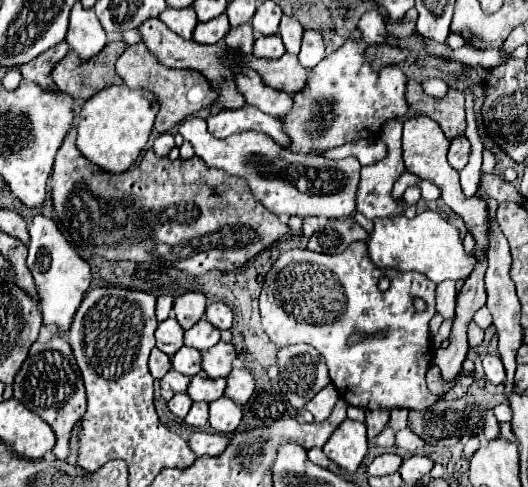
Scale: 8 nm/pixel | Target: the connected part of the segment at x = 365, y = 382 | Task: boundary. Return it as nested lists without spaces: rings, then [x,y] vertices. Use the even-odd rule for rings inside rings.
[[[353,242],[349,250],[341,254],[321,254],[311,250],[289,250],[283,252],[273,268],[267,272],[263,290],[259,296],[259,310],[261,310],[261,324],[265,334],[277,346],[289,346],[297,342],[311,344],[317,348],[329,368],[331,382],[337,386],[339,396],[363,410],[377,410],[377,408],[429,408],[437,402],[439,396],[433,396],[425,384],[425,372],[431,362],[431,342],[429,342],[429,320],[435,316],[435,282],[429,282],[425,274],[409,272],[397,274],[395,270],[375,270],[373,262],[365,254],[365,242]],[[387,276],[391,278],[391,286],[387,292],[379,290],[379,280]],[[419,296],[425,300],[427,310],[415,312],[413,298]],[[387,330],[383,340],[363,340],[351,348],[345,348],[347,338],[353,332],[377,332]]]

